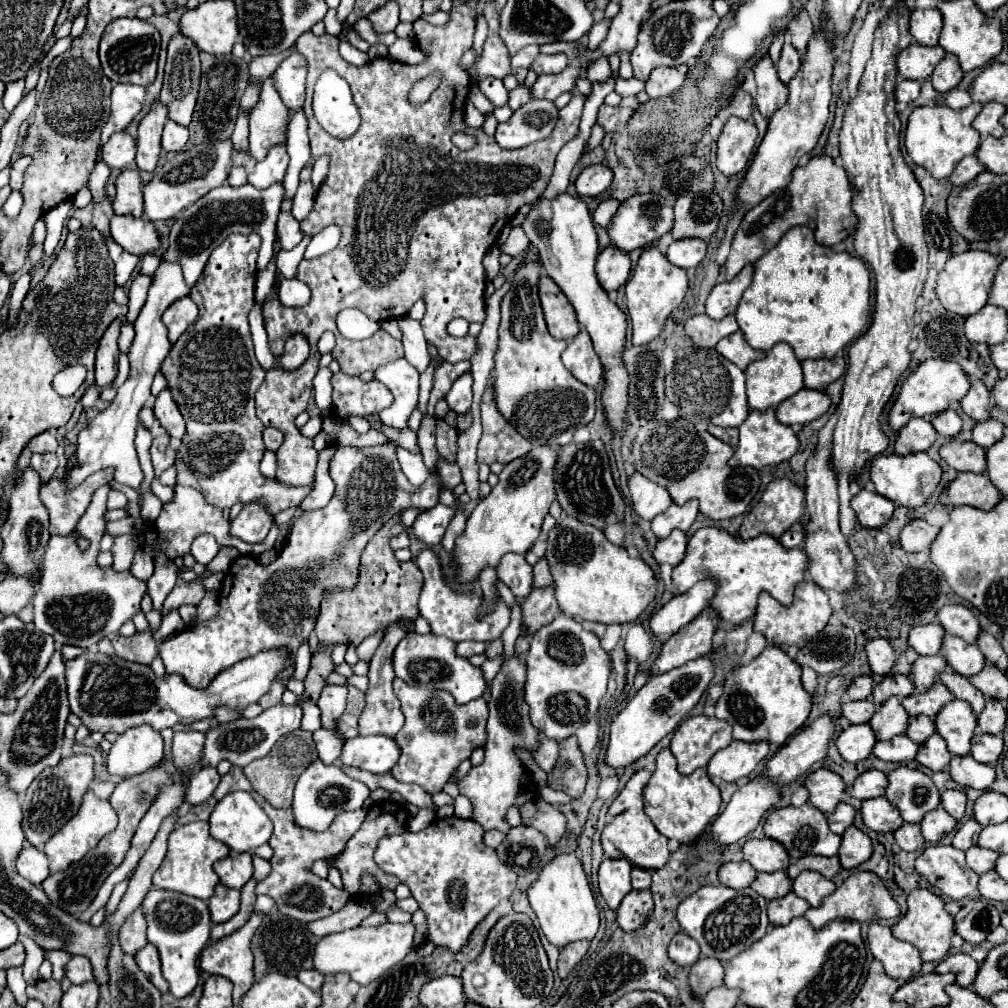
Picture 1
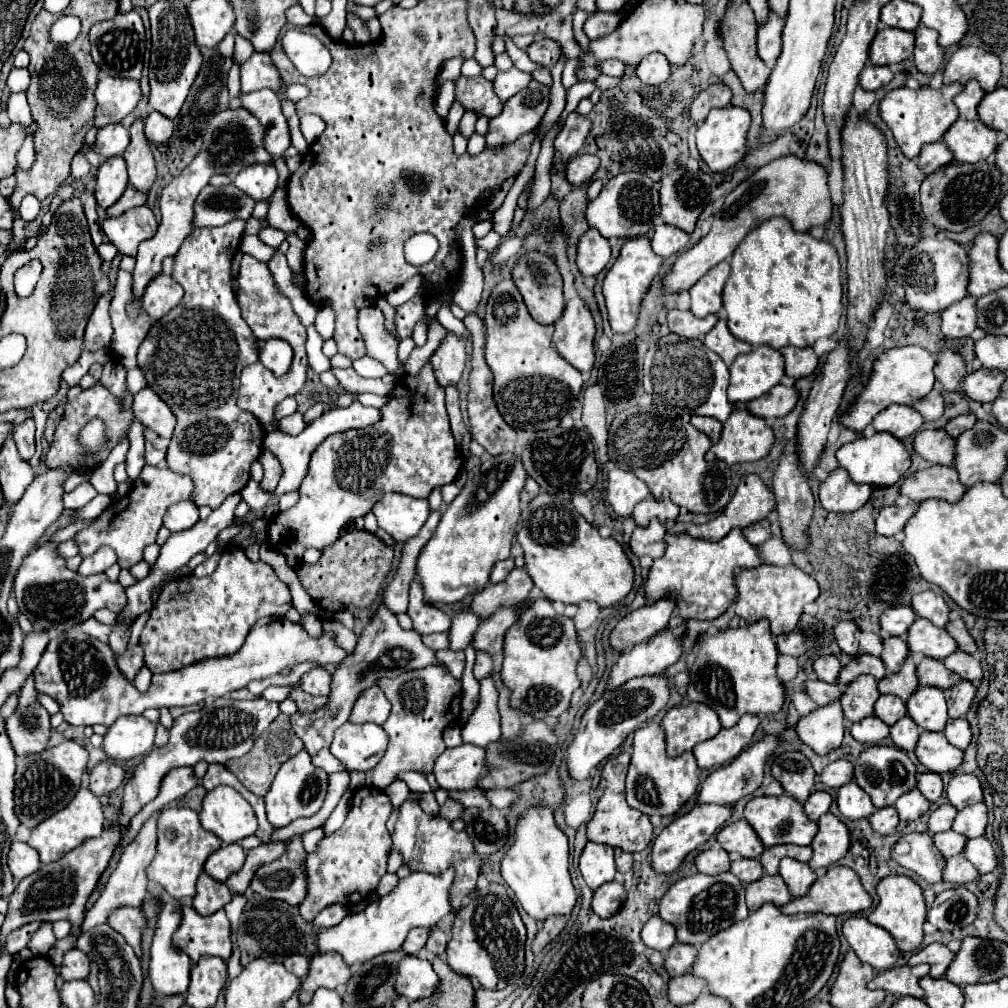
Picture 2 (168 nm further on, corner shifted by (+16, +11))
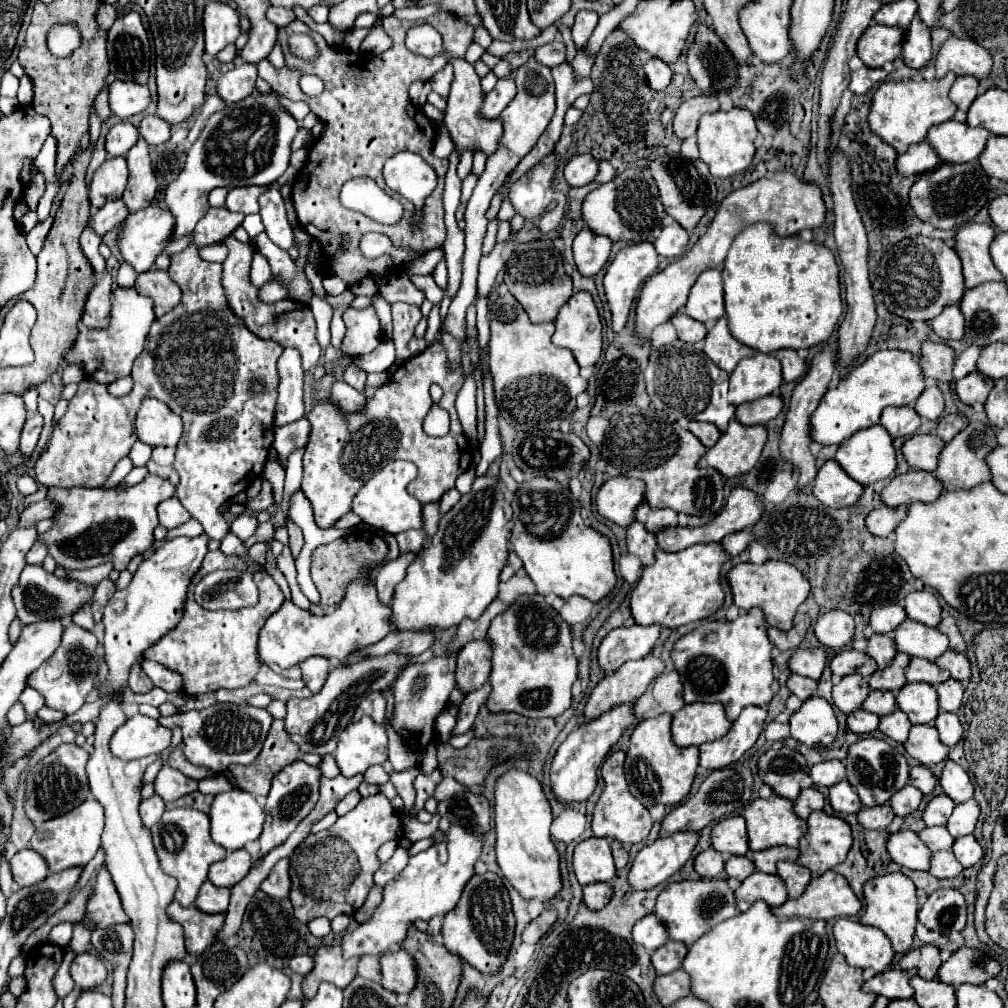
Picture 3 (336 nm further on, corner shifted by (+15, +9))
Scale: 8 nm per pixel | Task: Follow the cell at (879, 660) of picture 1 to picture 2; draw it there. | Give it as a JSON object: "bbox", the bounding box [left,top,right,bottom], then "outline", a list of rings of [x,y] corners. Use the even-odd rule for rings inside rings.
{"bbox":[834,621,860,655],"outline":[[[840,621],[836,627],[834,627],[834,637],[836,637],[836,643],[838,647],[848,653],[848,655],[858,655],[860,651],[860,627],[854,625],[854,621]]]}

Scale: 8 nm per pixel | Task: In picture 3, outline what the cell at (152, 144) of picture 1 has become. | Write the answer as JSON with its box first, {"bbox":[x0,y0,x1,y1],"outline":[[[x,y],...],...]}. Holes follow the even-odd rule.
{"bbox":[123,139,157,213],"outline":[[[139,139],[137,145],[127,153],[129,165],[129,181],[123,193],[123,201],[129,213],[135,213],[143,207],[149,207],[155,191],[157,191],[157,177],[149,159],[149,147],[145,139]]]}

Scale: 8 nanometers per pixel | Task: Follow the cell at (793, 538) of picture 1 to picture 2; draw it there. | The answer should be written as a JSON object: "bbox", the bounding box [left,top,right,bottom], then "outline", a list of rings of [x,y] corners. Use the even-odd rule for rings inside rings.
{"bbox":[744,519,772,545],"outline":[[[764,519],[764,521],[758,521],[750,527],[744,529],[744,535],[746,539],[752,543],[752,545],[762,545],[764,541],[768,541],[772,537],[772,531],[770,531],[770,521]]]}

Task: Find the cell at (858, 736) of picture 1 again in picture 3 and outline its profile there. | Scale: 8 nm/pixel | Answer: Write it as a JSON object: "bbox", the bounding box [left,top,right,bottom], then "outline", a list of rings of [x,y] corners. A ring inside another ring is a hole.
{"bbox":[789,697,837,745],"outline":[[[811,697],[789,717],[791,737],[805,745],[829,745],[837,735],[837,719],[833,707],[821,699]]]}

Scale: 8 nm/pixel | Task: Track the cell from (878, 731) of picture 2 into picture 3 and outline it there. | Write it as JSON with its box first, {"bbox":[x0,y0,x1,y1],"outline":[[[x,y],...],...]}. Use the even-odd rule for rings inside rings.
{"bbox":[847,709,879,735],"outline":[[[857,709],[853,711],[853,715],[847,715],[847,727],[857,735],[869,735],[877,731],[877,725],[879,725],[879,717],[869,711]]]}

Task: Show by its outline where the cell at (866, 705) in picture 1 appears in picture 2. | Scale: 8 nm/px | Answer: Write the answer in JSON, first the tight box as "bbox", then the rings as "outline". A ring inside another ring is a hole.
{"bbox":[806,681,842,707],"outline":[[[806,681],[806,691],[810,695],[810,699],[820,707],[820,705],[828,705],[832,701],[840,701],[842,697],[842,689],[838,685],[830,685],[824,681]]]}

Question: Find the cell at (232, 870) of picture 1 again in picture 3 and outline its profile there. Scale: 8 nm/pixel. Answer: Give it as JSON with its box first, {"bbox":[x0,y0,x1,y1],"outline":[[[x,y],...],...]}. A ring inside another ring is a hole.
{"bbox":[209,849,251,887],"outline":[[[237,849],[231,855],[227,855],[227,859],[211,865],[209,881],[217,887],[233,887],[249,873],[251,867],[251,855],[245,849]]]}

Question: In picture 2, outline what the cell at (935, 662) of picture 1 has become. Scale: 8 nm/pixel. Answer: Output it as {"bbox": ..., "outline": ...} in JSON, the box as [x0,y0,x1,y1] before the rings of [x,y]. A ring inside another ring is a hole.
{"bbox":[882,637,910,673],"outline":[[[886,637],[884,639],[884,651],[882,651],[882,661],[890,673],[900,669],[904,665],[904,657],[908,657],[910,649],[908,643],[902,637]]]}

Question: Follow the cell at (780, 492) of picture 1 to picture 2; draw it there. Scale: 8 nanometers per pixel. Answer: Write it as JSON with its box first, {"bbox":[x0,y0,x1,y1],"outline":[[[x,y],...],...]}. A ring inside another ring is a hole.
{"bbox":[668,475,776,541],"outline":[[[744,475],[734,497],[730,499],[730,503],[726,505],[726,509],[712,521],[704,523],[704,525],[692,525],[692,523],[676,523],[672,525],[668,531],[670,533],[690,533],[692,537],[698,537],[698,539],[706,539],[706,541],[720,541],[722,537],[728,535],[730,529],[734,527],[748,527],[760,519],[766,519],[772,511],[776,509],[776,499],[774,499],[774,493],[772,489],[760,479],[760,475]]]}

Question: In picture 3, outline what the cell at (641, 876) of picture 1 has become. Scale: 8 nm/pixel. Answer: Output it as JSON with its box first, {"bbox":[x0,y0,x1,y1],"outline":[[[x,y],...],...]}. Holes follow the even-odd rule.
{"bbox":[611,841,629,867],"outline":[[[613,841],[613,843],[611,843],[611,849],[613,849],[615,865],[619,865],[619,867],[625,867],[625,865],[627,865],[627,861],[629,861],[629,851],[627,851],[627,847],[625,847],[623,843],[617,843],[617,841]]]}

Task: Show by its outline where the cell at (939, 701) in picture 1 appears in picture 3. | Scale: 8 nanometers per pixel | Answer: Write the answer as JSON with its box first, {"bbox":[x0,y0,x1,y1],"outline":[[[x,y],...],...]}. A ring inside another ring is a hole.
{"bbox":[869,653,911,693],"outline":[[[897,653],[887,667],[883,667],[883,669],[877,667],[877,671],[869,677],[869,687],[897,693],[907,683],[905,667],[909,665],[909,659],[911,657],[905,653]]]}

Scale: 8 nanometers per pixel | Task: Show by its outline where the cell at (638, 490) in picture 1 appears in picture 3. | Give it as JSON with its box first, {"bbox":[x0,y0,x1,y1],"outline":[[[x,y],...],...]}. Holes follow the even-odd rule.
{"bbox":[595,477,645,527],"outline":[[[613,477],[605,481],[595,497],[597,513],[615,525],[627,527],[635,519],[635,509],[645,497],[645,483],[641,479]]]}

